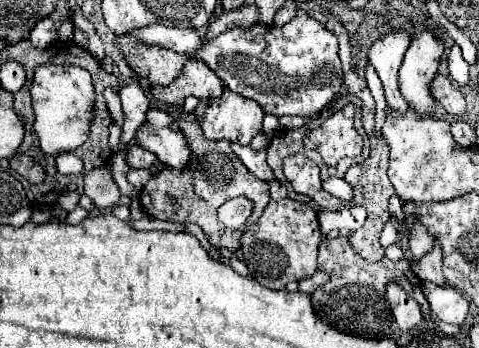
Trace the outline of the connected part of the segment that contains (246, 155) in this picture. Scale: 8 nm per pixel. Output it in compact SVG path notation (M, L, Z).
M232 143L232 151L248 167L248 171L254 173L258 179L262 179L262 181L274 179L274 173L266 163L266 151L254 151L252 147L242 147L238 143Z

